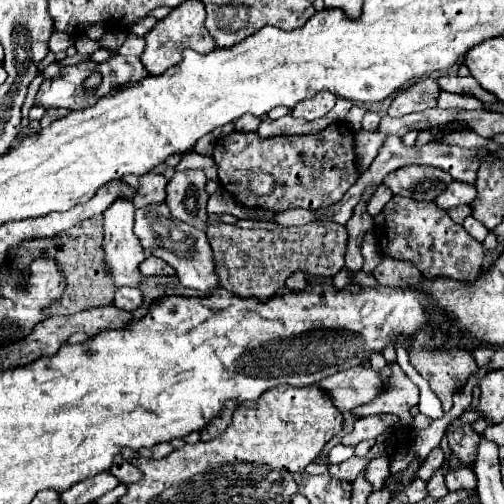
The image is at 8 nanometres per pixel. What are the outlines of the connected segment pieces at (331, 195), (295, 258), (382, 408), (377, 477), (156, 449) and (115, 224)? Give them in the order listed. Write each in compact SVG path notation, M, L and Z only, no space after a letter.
M334 122L318 134L306 136L272 136L260 138L256 132L230 132L220 138L212 154L218 166L218 182L222 190L236 198L238 204L248 208L264 208L272 212L284 212L288 208L320 210L342 200L346 190L356 182L356 154L354 154L354 130L348 122Z
M316 220L304 226L276 230L242 230L232 224L216 222L206 228L206 236L214 252L222 288L240 298L258 298L264 302L280 294L286 278L298 270L312 276L332 278L344 268L346 228L330 220Z
M395 362L391 365L392 374L384 386L384 390L368 404L362 404L354 410L350 410L352 416L360 418L366 414L396 414L400 418L403 427L412 427L413 416L410 408L418 404L418 388L412 384L412 380L406 376L400 366Z
M386 456L374 458L374 460L366 466L366 480L372 484L374 490L384 488L384 480L386 480L388 476L390 476L390 470L388 470L388 458L386 458Z
M156 444L156 446L150 446L150 448L142 448L142 450L138 450L138 454L140 456L144 456L144 458L164 458L164 456L168 456L170 452L172 452L174 448L172 448L172 444Z
M118 200L104 212L104 242L102 242L104 266L106 266L106 272L112 276L116 288L122 288L122 286L138 288L144 280L138 270L140 262L144 260L144 248L140 246L140 240L134 234L134 212L136 208L130 200Z

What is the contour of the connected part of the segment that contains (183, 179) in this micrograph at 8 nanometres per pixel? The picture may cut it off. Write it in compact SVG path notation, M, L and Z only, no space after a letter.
M182 170L174 172L170 178L166 192L166 206L170 208L172 216L194 224L196 228L206 228L206 202L208 194L204 192L206 176L202 170Z

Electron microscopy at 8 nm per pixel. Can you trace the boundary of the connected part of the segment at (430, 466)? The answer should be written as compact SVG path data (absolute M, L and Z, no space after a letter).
M438 446L438 448L434 448L434 450L428 454L428 458L422 462L422 466L420 466L420 470L416 472L416 476L418 476L420 480L428 480L428 478L434 474L434 470L442 466L442 462L444 462L444 452L442 452L442 448Z

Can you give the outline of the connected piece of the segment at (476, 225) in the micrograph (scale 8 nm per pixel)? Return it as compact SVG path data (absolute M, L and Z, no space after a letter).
M468 216L466 220L464 220L464 230L474 238L474 240L478 240L478 242L484 242L484 238L486 238L486 234L488 234L488 230L480 224L480 222L476 222L472 216Z

